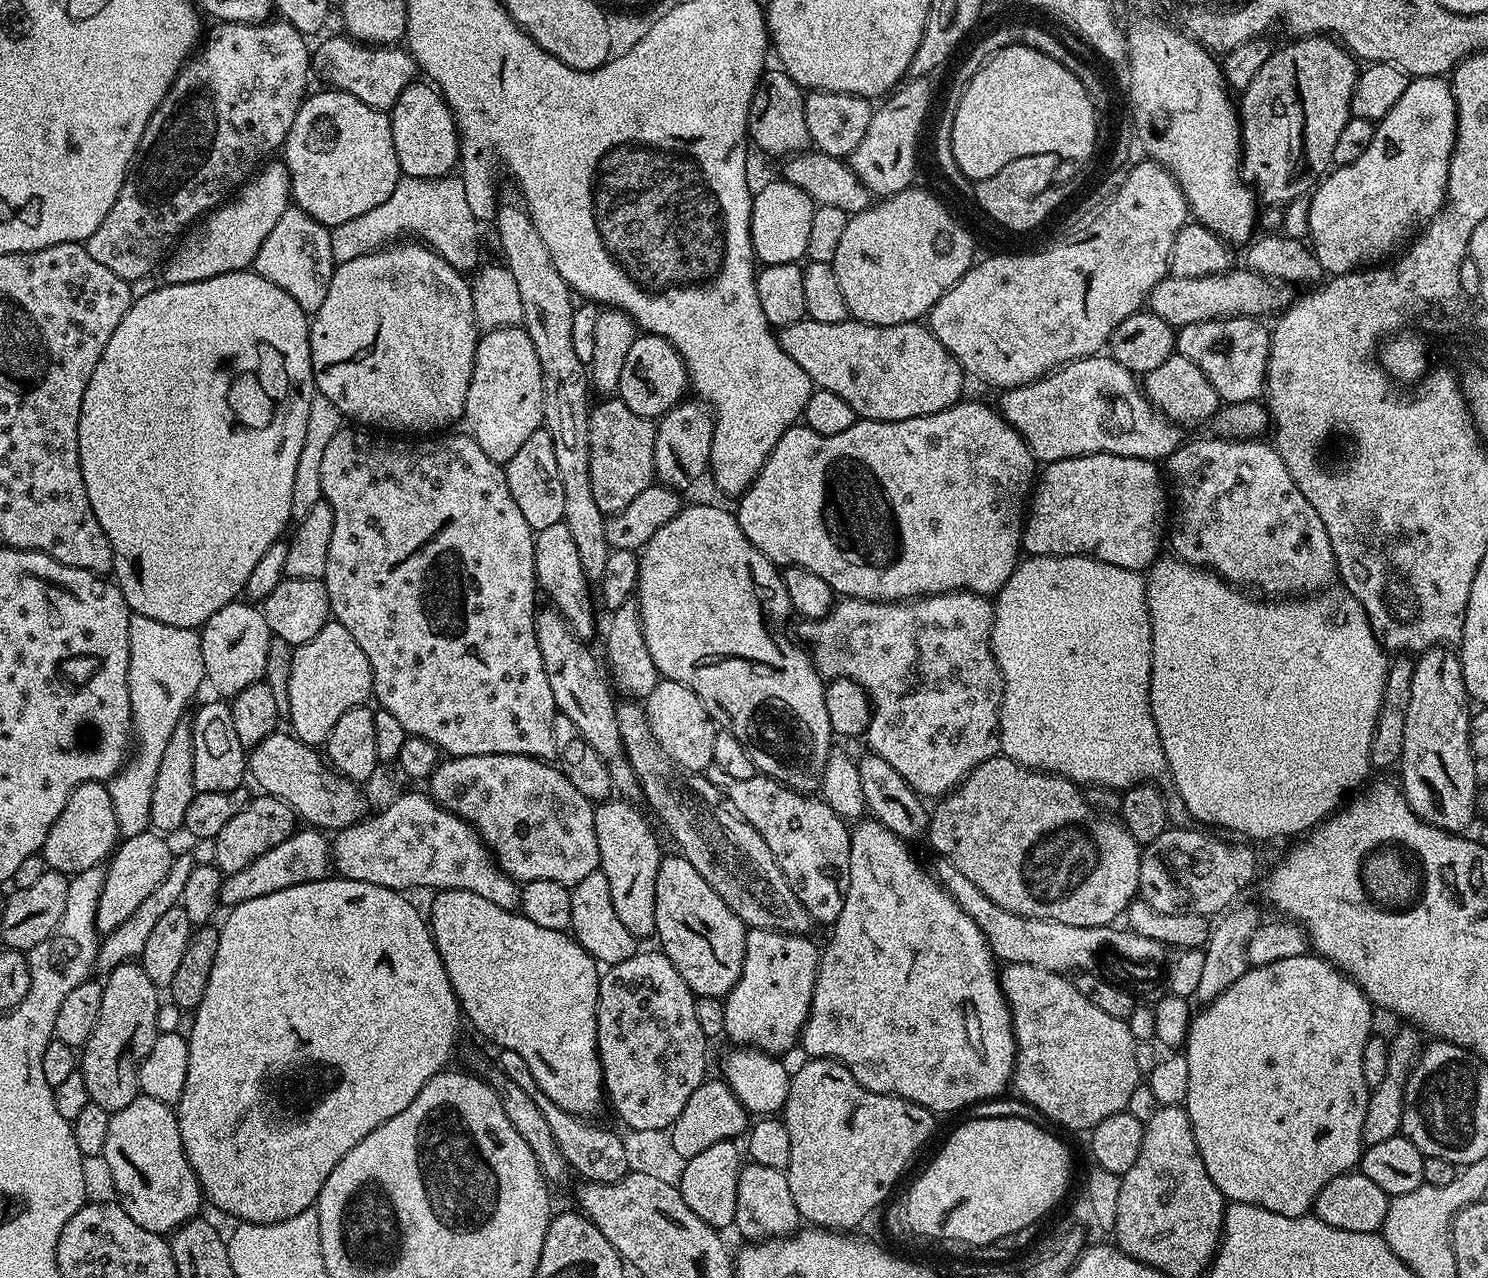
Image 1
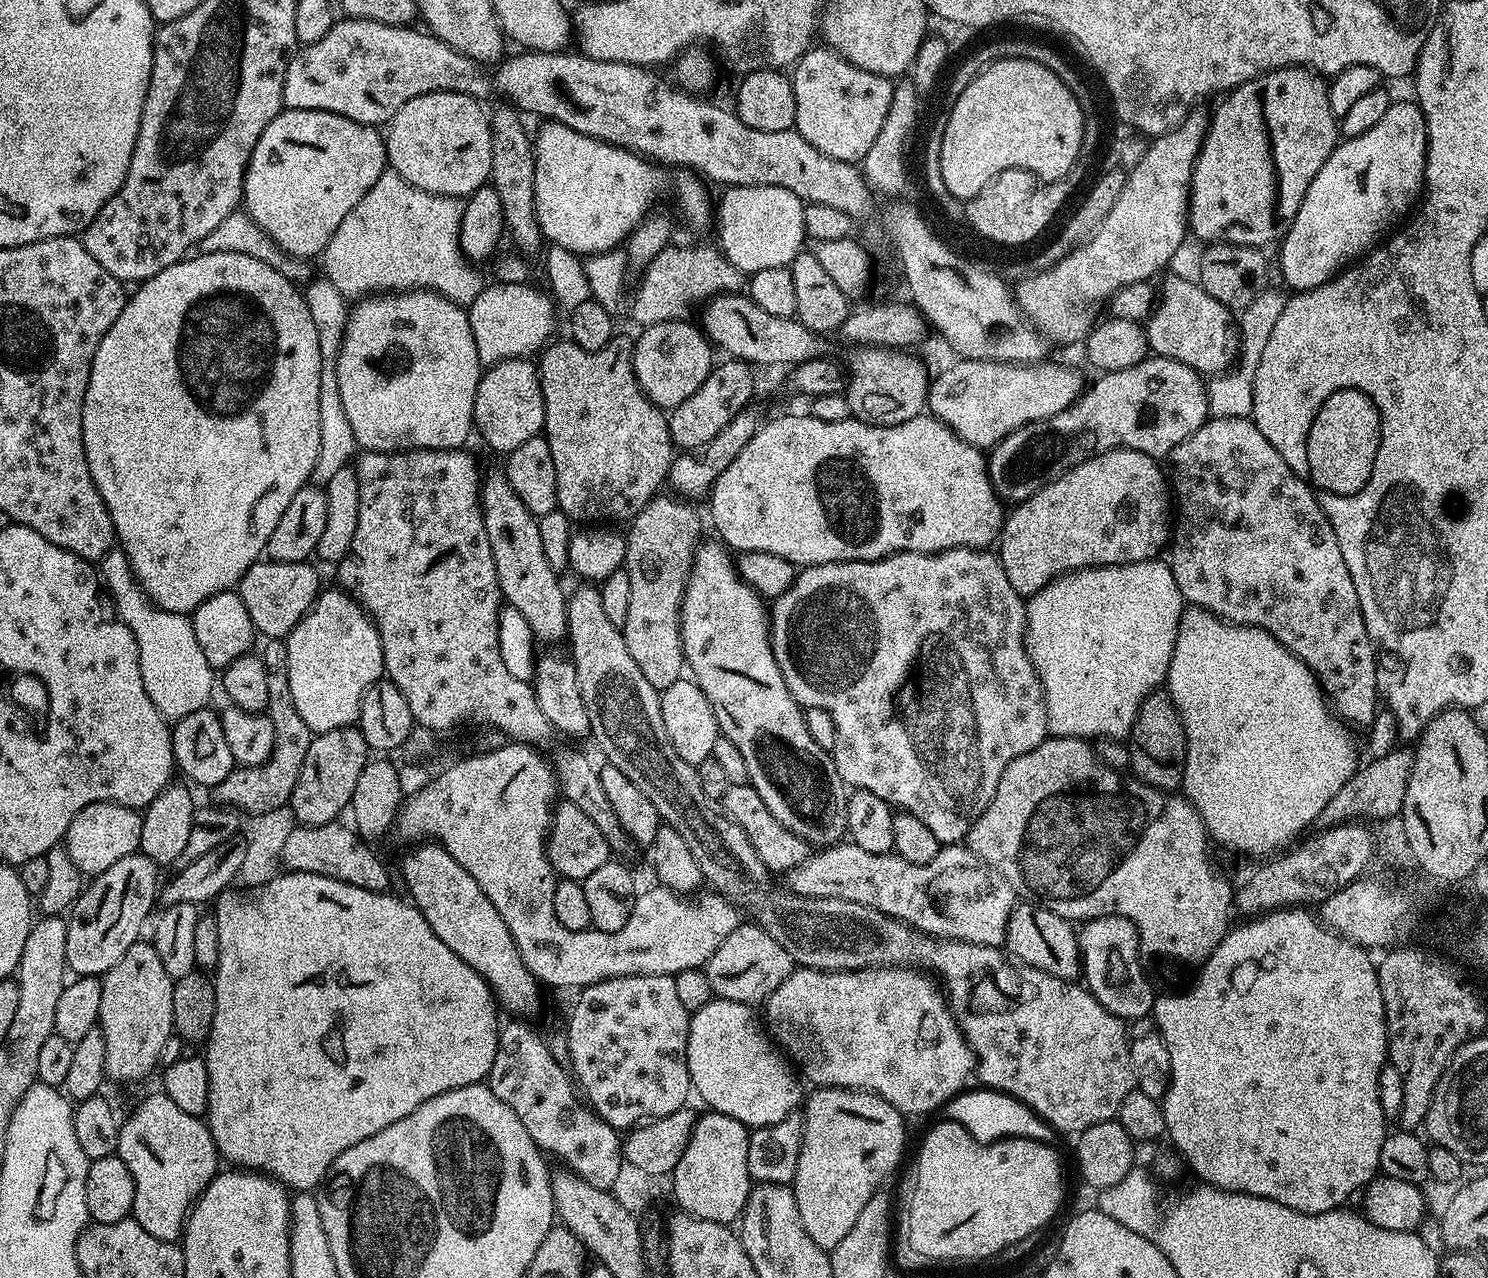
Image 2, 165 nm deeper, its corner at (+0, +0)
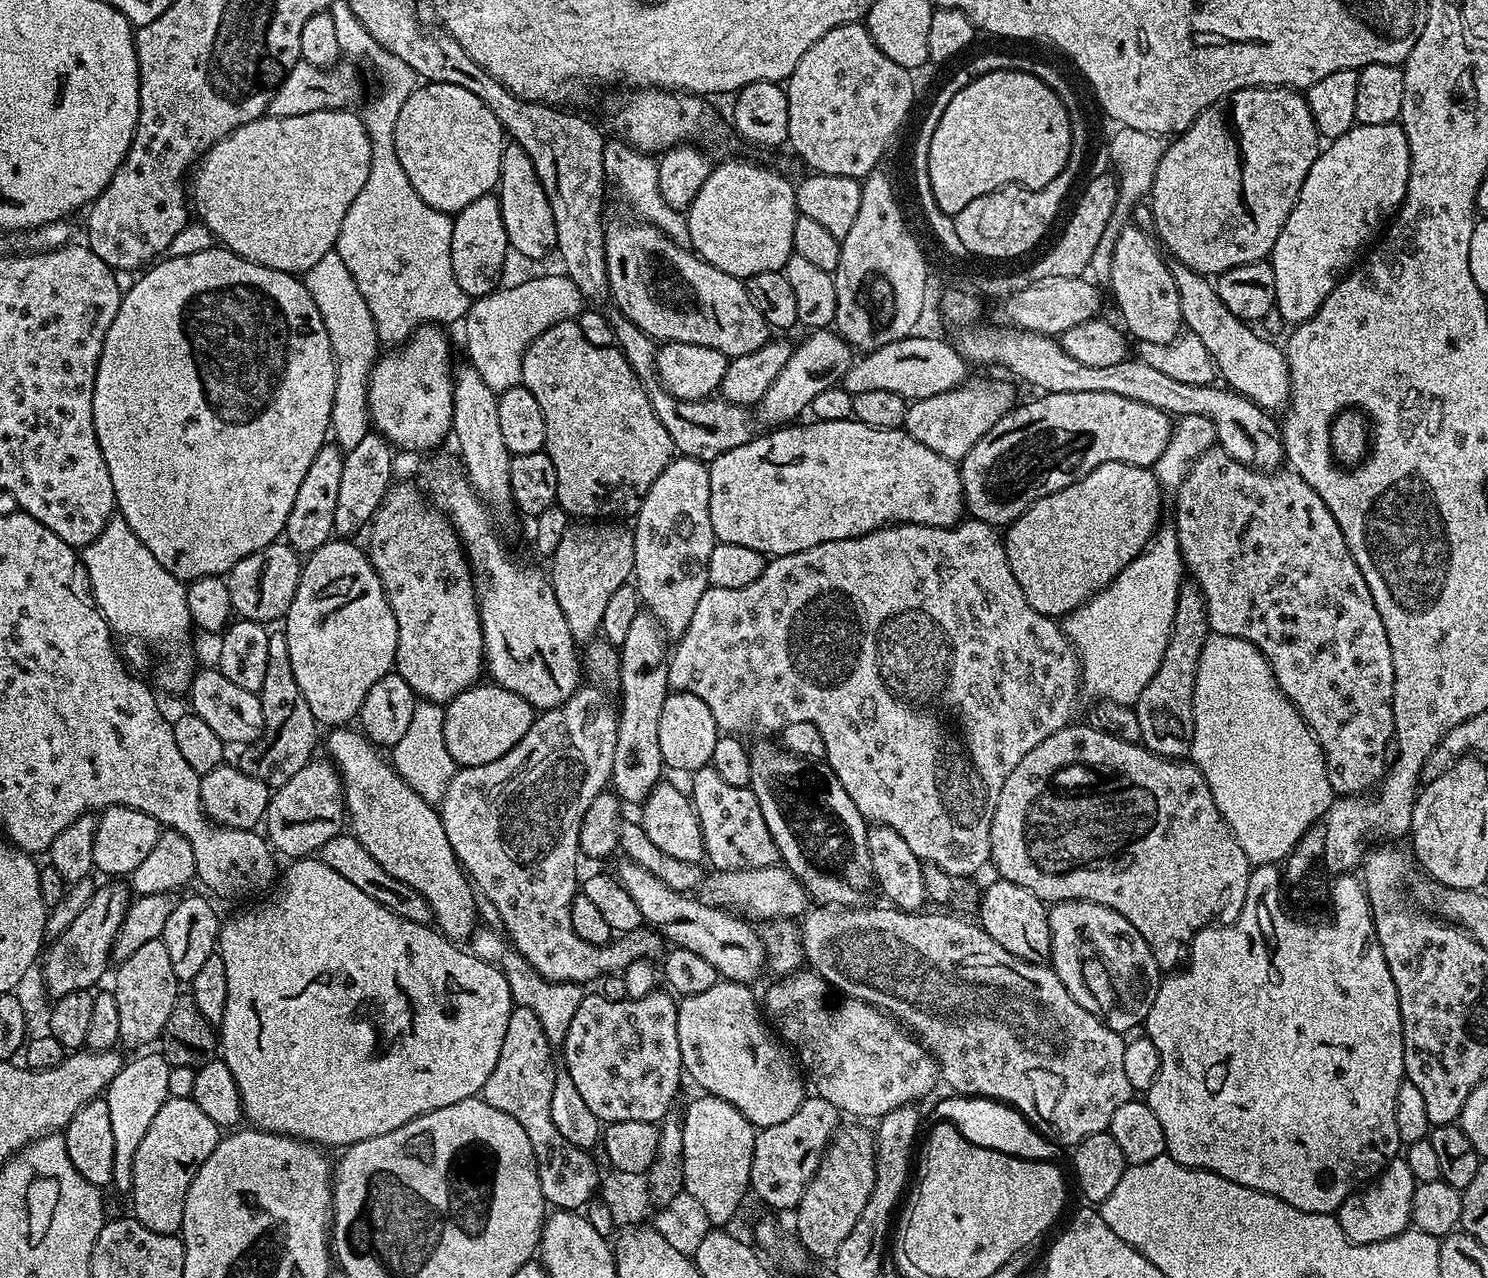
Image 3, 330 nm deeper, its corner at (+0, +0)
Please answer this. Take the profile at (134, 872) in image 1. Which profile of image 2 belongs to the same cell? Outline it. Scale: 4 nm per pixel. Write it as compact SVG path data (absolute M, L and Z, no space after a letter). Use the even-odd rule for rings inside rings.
M135 852L132 856L122 858L122 862L114 862L110 870L106 870L98 877L95 877L81 892L76 903L70 909L67 917L68 929L66 930L66 962L67 971L76 976L103 977L105 972L110 971L114 962L130 950L140 939L140 931L152 912L152 907L157 907L158 893L162 887L161 869L143 852Z

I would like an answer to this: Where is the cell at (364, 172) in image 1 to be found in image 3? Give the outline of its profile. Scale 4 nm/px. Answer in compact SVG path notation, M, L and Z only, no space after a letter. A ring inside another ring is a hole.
M331 108L330 110L318 110L310 114L298 114L297 116L269 116L267 114L259 120L250 122L238 130L231 132L226 138L204 153L195 165L190 176L190 204L198 215L199 223L204 224L212 231L213 237L229 252L252 260L274 270L303 274L314 266L314 262L320 261L326 253L333 251L338 238L338 230L342 230L342 218L346 218L346 210L350 210L350 202L358 198L362 185L366 182L366 174L370 174L370 138L366 134L366 126L355 111L343 108Z

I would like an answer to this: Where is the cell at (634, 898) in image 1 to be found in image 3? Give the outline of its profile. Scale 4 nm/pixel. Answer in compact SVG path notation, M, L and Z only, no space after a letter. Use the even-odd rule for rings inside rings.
M642 610L634 618L626 642L618 646L620 653L620 700L618 699L618 742L614 748L611 787L625 805L643 805L652 789L661 783L660 771L666 765L658 746L658 718L662 718L662 706L668 693L668 661L670 644L660 623Z

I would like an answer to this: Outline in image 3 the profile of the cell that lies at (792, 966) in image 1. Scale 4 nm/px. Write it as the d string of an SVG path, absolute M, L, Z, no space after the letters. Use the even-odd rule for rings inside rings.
M624 858L614 869L614 875L621 886L634 898L638 910L642 910L645 921L669 945L686 950L694 950L694 954L702 954L716 971L717 977L725 981L751 985L766 968L764 944L757 929L747 919L733 914L720 906L713 906L703 899L695 900L692 894L675 892L666 886L666 882L654 878L648 870L642 870L634 861Z

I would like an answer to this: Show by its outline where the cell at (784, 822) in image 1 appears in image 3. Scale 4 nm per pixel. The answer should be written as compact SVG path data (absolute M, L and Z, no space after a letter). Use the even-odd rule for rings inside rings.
M711 766L700 768L698 771L691 773L690 776L690 799L692 805L696 808L696 816L700 819L700 829L704 835L704 855L707 863L712 863L711 866L717 872L731 872L733 870L743 870L746 868L774 868L781 863L780 851L778 846L774 846L774 838L770 834L770 830L766 826L766 822L762 818L762 806L758 806L758 798L752 793L751 787L743 788L742 786L730 786L730 782L725 782L718 774L718 770L714 770Z

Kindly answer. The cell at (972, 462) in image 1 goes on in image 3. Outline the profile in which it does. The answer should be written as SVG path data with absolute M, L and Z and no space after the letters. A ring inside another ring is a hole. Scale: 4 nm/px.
M849 418L838 422L816 420L812 424L797 426L780 426L768 430L765 436L757 435L748 444L738 446L734 450L726 450L708 464L710 474L710 522L721 544L737 544L750 546L750 550L758 550L773 557L794 554L802 550L810 550L810 546L818 546L822 542L834 542L861 536L876 528L894 524L925 524L931 528L951 528L961 523L965 515L964 491L960 481L960 469L953 461L942 458L942 454L934 454L930 446L922 446L911 434L899 428L867 428L860 420Z

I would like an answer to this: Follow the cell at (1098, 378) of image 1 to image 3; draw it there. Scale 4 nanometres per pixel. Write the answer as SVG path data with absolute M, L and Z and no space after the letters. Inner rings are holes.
M965 379L963 384L957 384L942 394L911 401L904 409L904 431L922 442L922 446L930 446L934 454L942 454L942 458L953 462L963 460L974 442L978 442L978 438L982 438L990 426L997 424L1018 404L1016 392L1010 385L1000 380L972 379Z

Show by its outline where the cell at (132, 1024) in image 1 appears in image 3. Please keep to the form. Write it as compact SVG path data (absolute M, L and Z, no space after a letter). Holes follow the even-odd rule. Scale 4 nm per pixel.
M163 939L151 940L144 943L139 950L134 950L134 954L130 954L130 958L119 961L116 972L116 985L114 991L116 1001L118 1002L118 1018L122 1022L118 1025L120 1031L120 1044L123 1047L136 1048L132 1050L140 1050L151 1040L161 1039L162 1033L167 1029L168 1019L170 1018L170 1010L174 1010L174 1002L176 997L181 995L182 984L176 979L174 974L174 966L170 962L170 954L166 951Z

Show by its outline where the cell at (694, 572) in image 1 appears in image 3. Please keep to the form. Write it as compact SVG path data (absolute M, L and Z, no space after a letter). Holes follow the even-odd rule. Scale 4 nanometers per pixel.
M760 738L756 745L751 745L750 787L758 798L758 806L762 806L762 818L774 838L774 846L778 846L783 867L794 878L798 878L798 882L817 905L841 908L863 905L867 901L864 899L867 898L868 891L874 888L870 850L866 846L869 821L859 812L854 799L843 789L831 768L811 760L803 760L779 743L771 744L768 740L771 739Z

